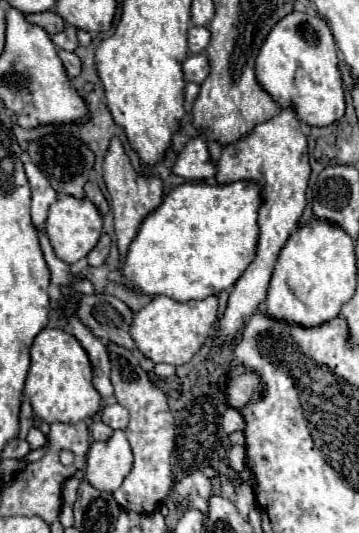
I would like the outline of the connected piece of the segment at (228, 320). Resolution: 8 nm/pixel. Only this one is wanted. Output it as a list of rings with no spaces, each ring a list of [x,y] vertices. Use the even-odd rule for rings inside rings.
[[[287,108],[275,118],[255,126],[255,130],[243,140],[225,146],[221,160],[217,164],[217,174],[215,174],[217,184],[231,184],[237,180],[255,182],[261,188],[263,204],[257,214],[259,240],[257,240],[255,260],[247,266],[247,270],[241,274],[241,278],[235,282],[233,290],[229,292],[227,308],[221,314],[215,326],[215,334],[211,338],[213,342],[219,340],[221,346],[229,344],[235,338],[235,334],[243,328],[245,320],[249,320],[249,316],[257,310],[257,306],[265,302],[275,260],[283,244],[291,236],[291,232],[297,228],[303,208],[307,204],[305,192],[307,192],[309,174],[311,174],[311,168],[309,168],[309,156],[307,156],[307,138],[301,132],[301,124],[293,108]]]

